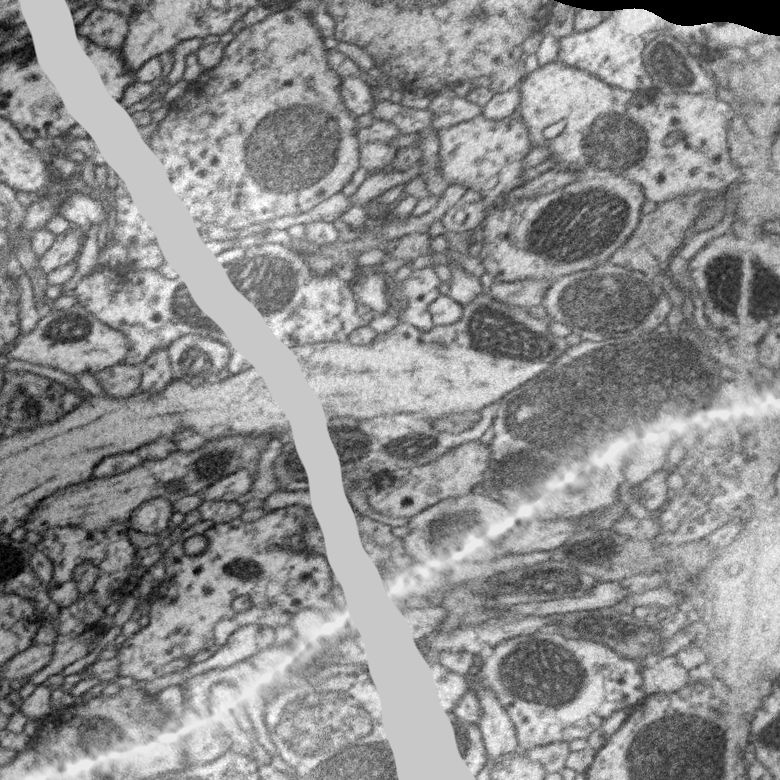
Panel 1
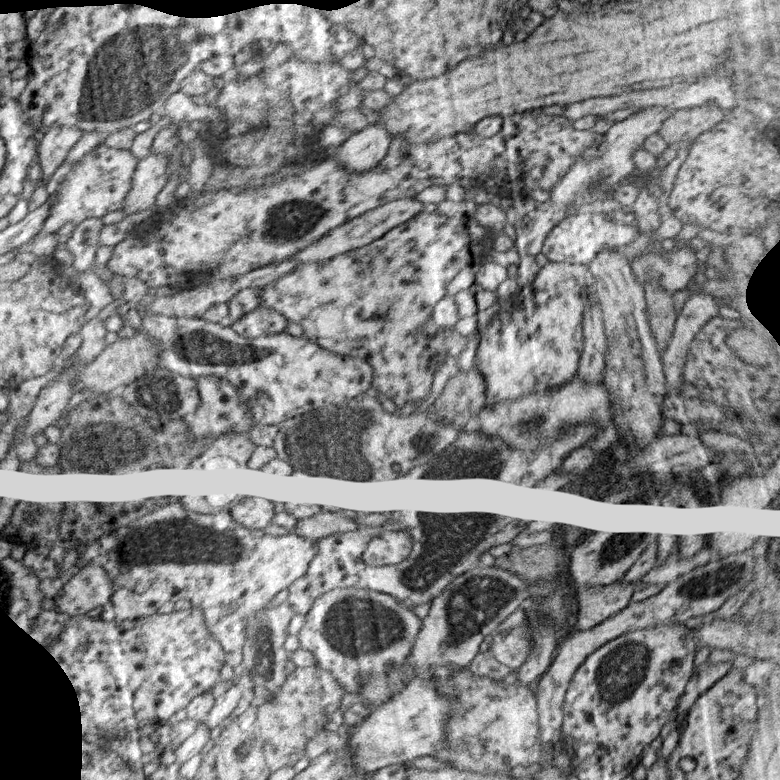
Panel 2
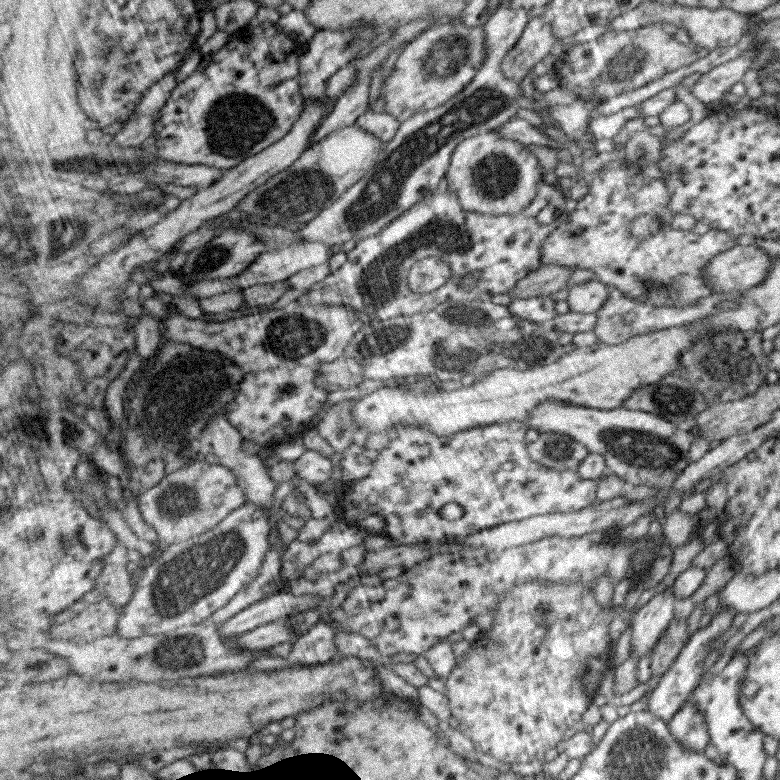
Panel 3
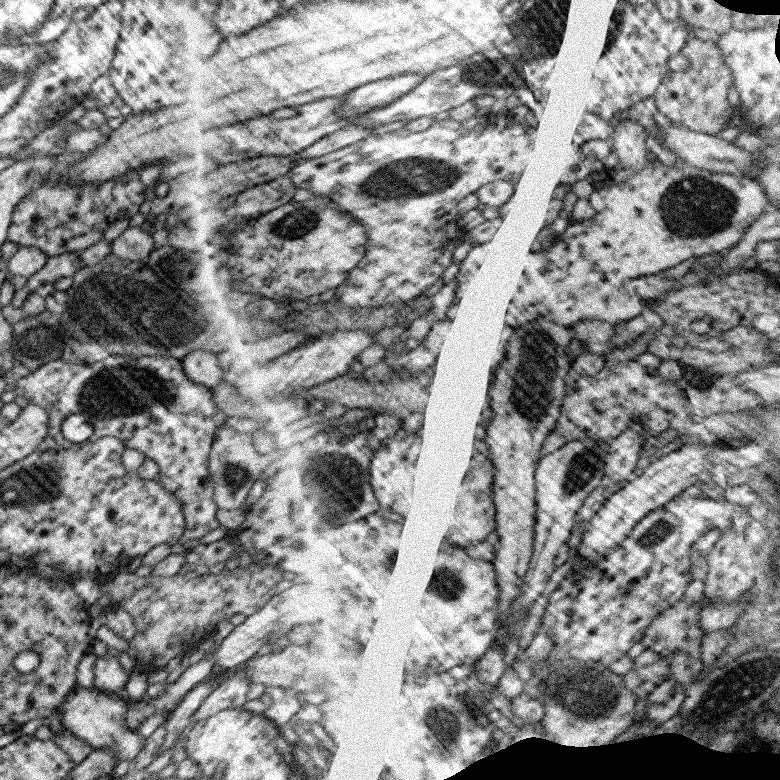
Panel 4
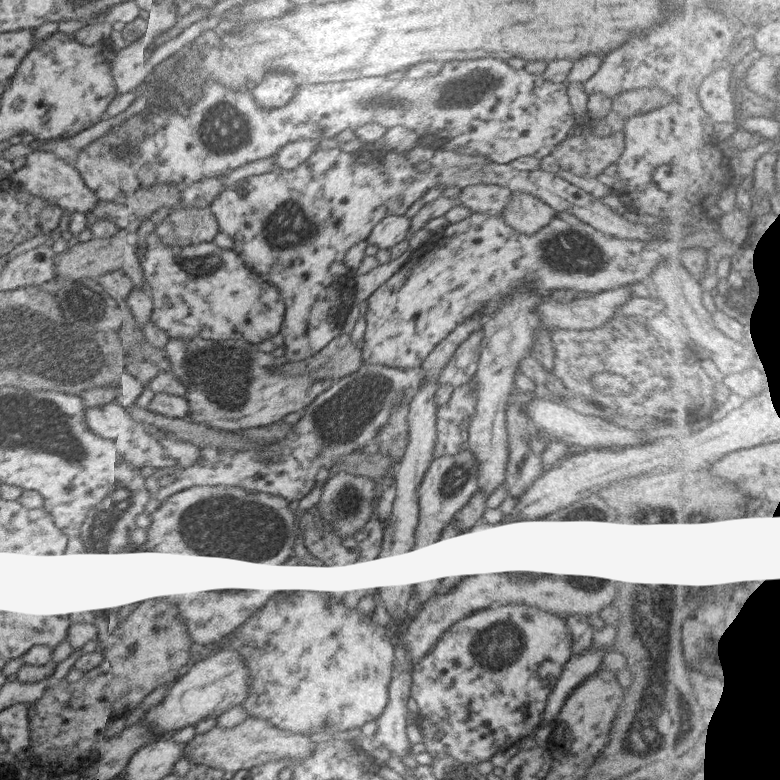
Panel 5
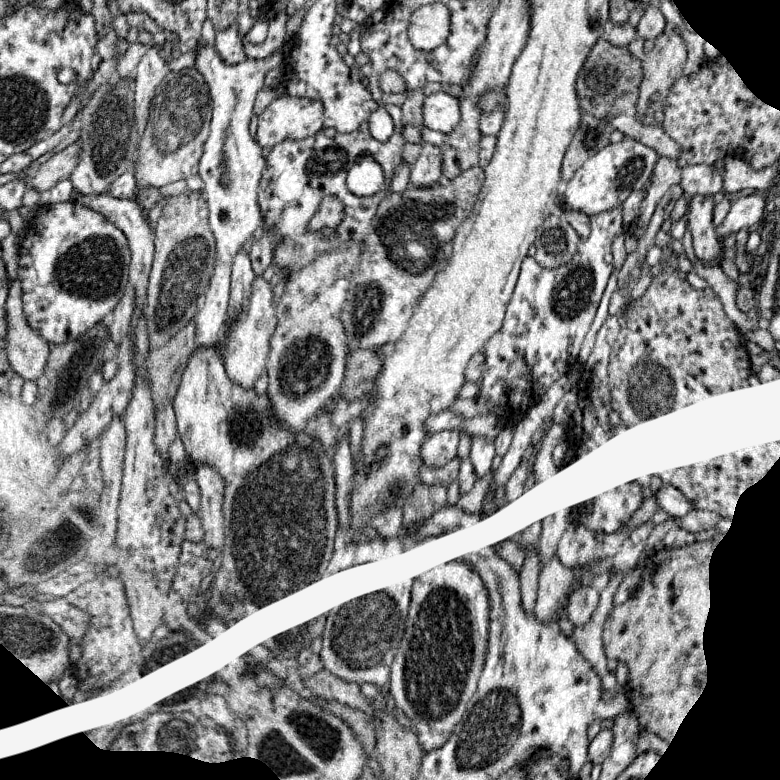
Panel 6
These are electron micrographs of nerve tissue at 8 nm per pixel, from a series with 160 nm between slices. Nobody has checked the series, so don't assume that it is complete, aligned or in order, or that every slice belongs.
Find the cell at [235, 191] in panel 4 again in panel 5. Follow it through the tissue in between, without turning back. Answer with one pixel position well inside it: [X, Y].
[90, 260]

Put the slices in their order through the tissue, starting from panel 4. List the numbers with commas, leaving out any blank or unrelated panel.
4, 5, 2, 3, 6, 1

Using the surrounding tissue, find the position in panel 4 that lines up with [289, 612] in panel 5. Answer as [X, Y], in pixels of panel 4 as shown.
[368, 538]

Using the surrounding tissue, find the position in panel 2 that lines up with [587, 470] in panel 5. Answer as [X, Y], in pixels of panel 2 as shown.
[741, 497]

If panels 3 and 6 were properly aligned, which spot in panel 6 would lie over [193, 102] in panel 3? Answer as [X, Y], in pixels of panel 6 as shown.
[46, 289]

